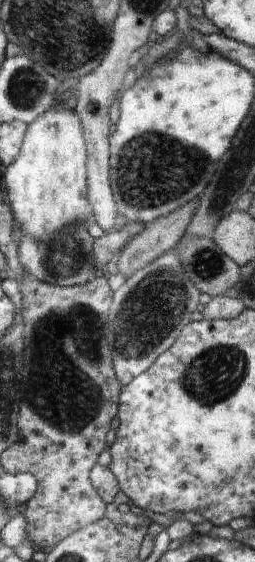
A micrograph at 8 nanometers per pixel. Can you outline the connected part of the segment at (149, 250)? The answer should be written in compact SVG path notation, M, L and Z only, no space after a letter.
M199 197L189 204L183 204L166 217L148 224L137 236L129 239L115 258L119 274L125 279L129 278L161 254L170 251L183 236L198 200Z

